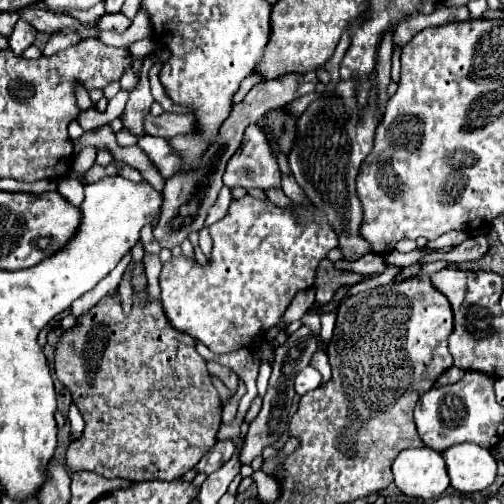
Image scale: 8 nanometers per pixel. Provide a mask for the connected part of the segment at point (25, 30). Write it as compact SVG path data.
M18 20L16 26L14 26L14 32L10 36L10 50L16 54L16 56L22 56L22 52L32 46L36 40L36 28L30 26L28 22L24 20Z

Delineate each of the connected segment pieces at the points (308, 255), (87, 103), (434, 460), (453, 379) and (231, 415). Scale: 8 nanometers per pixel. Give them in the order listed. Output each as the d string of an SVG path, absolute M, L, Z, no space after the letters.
M252 196L234 200L228 208L228 214L210 226L210 234L214 244L210 260L204 266L198 264L196 258L180 254L178 258L164 262L160 282L162 306L170 324L192 338L202 340L218 356L236 352L240 348L256 350L264 342L266 332L280 324L292 298L300 290L314 286L320 262L338 244L336 232L332 230L326 214L316 206L304 216L304 210L300 210L300 206L294 202L290 202L290 208L278 208L270 200L258 200Z
M79 82L76 83L75 92L78 106L82 109L82 111L85 111L93 106L93 102L90 99L88 91Z
M428 446L402 450L392 462L392 474L398 490L410 498L432 500L450 486L442 454Z
M450 366L438 380L436 380L436 386L444 386L444 384L456 384L460 378L464 376L464 370L456 368L456 366Z
M240 380L238 389L233 397L230 399L230 402L223 406L222 409L222 423L230 424L233 422L237 414L238 404L240 399L245 395L246 388L244 383Z

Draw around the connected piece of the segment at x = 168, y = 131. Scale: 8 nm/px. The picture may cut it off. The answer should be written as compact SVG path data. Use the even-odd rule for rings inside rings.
M164 112L162 116L152 116L148 114L144 120L144 128L150 136L178 136L178 134L194 134L196 132L196 116L194 114L168 114Z

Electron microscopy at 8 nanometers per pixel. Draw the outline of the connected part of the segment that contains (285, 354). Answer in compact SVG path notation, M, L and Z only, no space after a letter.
M302 326L300 330L290 334L290 338L286 340L284 346L280 346L274 352L272 376L270 376L270 382L268 382L268 392L264 396L264 404L262 404L260 414L250 422L250 428L248 428L248 434L246 434L246 442L244 442L244 448L240 452L242 464L250 464L256 456L262 454L264 446L274 446L280 440L280 436L284 434L286 424L288 424L288 416L290 416L290 406L292 406L292 400L296 396L294 378L302 368L308 366L308 362L310 362L310 358L312 358L312 354L316 350L318 350L316 336L312 334L312 330L308 326Z

